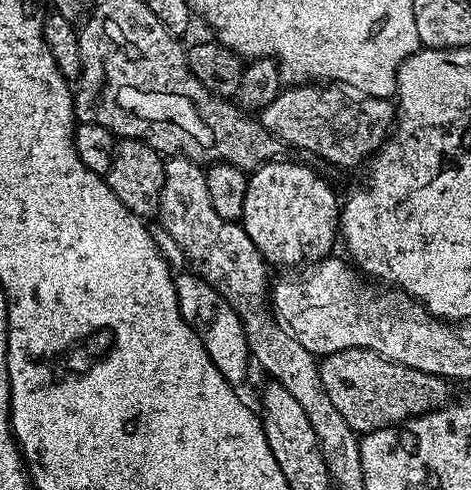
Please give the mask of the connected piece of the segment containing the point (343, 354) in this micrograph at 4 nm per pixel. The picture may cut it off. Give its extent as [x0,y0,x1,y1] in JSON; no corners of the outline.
[318,348,451,434]

